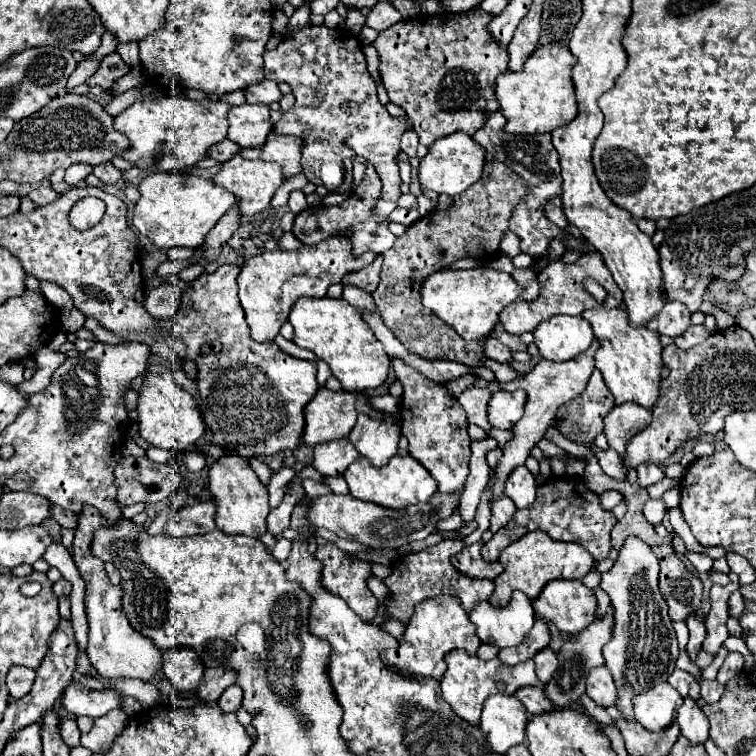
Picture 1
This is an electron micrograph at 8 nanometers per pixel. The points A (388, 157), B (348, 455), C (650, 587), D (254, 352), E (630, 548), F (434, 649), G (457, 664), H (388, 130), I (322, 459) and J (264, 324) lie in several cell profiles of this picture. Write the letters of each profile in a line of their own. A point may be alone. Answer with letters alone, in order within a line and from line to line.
A H
B I
C E
D
F
G
J

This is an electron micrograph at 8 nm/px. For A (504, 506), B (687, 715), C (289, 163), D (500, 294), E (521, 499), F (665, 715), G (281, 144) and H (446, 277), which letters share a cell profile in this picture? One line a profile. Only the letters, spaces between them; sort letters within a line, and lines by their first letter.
A
B
C G
D H
E
F

